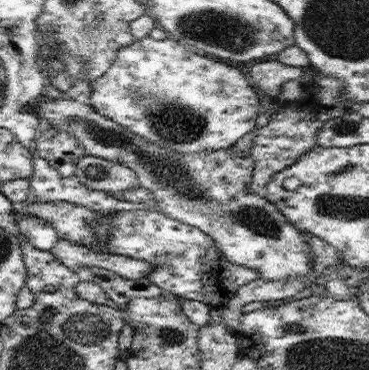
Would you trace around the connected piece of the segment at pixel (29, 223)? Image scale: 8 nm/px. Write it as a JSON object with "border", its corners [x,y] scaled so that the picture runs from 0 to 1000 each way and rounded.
{"border":[[[98,581],[46,586],[51,624],[73,651],[111,678],[136,678],[163,643],[149,616]]]}

